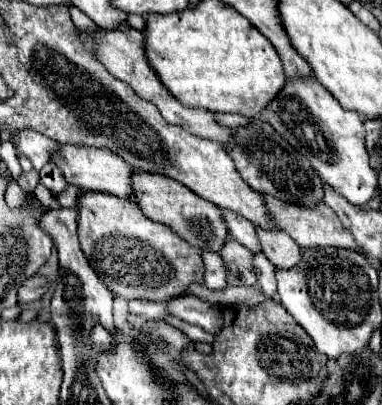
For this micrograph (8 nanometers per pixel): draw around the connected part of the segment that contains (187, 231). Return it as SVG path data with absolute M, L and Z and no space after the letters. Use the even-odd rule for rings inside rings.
M133 173L133 197L145 217L167 225L193 247L211 251L219 251L223 247L227 239L227 229L223 225L219 209L193 191L187 191L187 187L183 187L181 183L175 183L175 179L153 173Z

